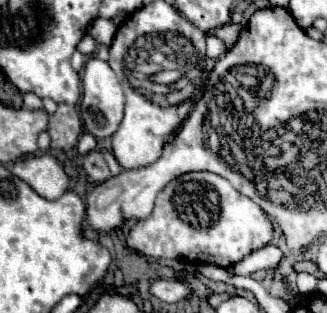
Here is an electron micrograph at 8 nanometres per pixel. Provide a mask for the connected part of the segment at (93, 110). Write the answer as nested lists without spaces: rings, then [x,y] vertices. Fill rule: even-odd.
[[[90,57],[82,69],[82,101],[80,101],[80,111],[84,119],[84,127],[88,133],[92,133],[98,139],[110,137],[120,121],[122,121],[122,111],[124,111],[124,95],[122,87],[110,69],[110,65],[98,57]]]

